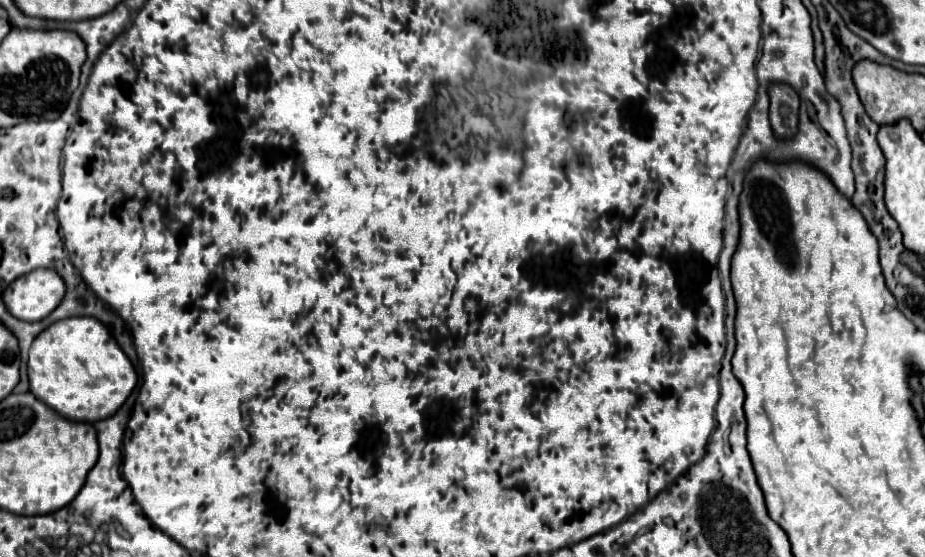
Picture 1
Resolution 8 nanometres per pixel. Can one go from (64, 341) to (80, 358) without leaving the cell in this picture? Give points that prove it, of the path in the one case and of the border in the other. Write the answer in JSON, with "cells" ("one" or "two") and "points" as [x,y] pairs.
{"cells":"one","points":[[81,355]]}

